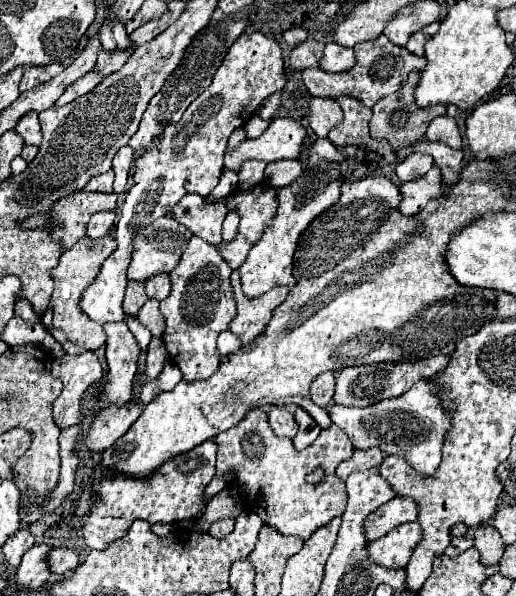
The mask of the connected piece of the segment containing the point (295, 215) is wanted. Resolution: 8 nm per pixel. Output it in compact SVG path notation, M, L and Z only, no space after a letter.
M298 180L278 190L278 216L274 218L274 224L262 234L262 238L252 246L245 262L238 268L242 290L246 296L254 298L258 294L268 292L274 286L294 286L296 278L292 276L292 256L300 238L300 232L326 208L334 204L334 196L322 196L324 192L318 192L320 196L314 200L314 204L298 204Z

